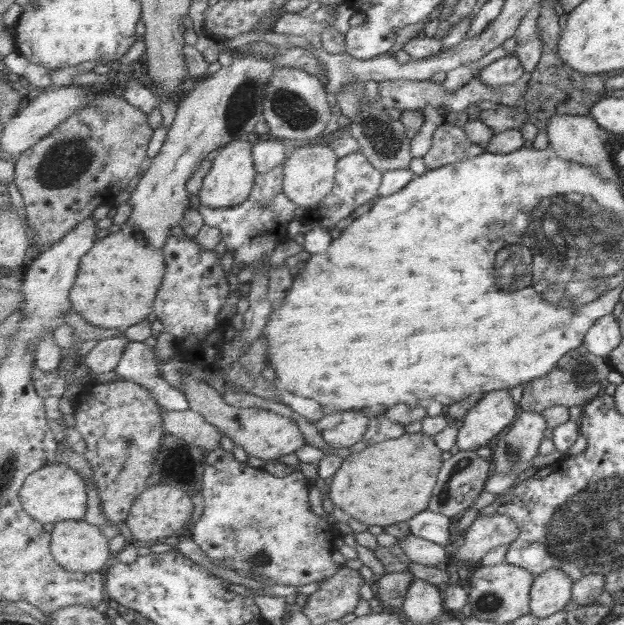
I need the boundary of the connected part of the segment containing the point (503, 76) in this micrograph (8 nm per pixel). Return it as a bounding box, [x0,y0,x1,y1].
[480,53,525,87]

